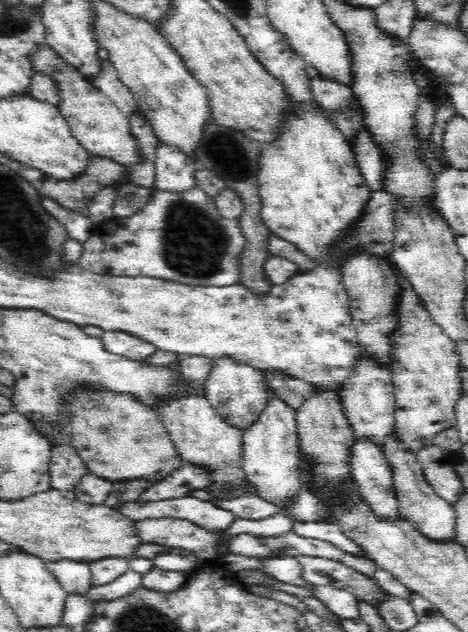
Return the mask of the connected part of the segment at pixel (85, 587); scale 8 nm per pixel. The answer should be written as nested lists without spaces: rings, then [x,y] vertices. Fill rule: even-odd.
[[[48,561],[45,566],[58,578],[60,585],[69,595],[88,598],[95,586],[89,564],[77,561]]]

